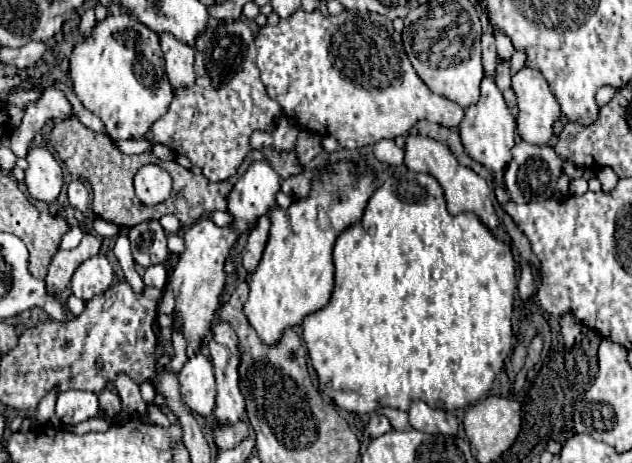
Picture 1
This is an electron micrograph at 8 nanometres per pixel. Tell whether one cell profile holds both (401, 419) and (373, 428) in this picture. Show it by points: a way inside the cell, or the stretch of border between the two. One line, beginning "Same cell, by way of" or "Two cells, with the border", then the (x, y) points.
Two cells, with the border (376, 412), (386, 415), (390, 419), (391, 425), (394, 427), (394, 430)

